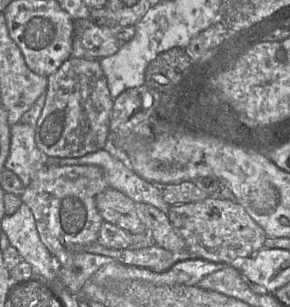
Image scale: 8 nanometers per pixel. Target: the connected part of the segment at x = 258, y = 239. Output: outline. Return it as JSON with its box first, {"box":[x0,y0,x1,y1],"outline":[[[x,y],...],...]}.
{"box":[166,198,265,263],"outline":[[[207,198],[203,201],[172,205],[166,214],[176,232],[184,239],[192,257],[210,262],[230,263],[237,258],[249,257],[264,247],[265,231],[250,217],[237,202]]]}

